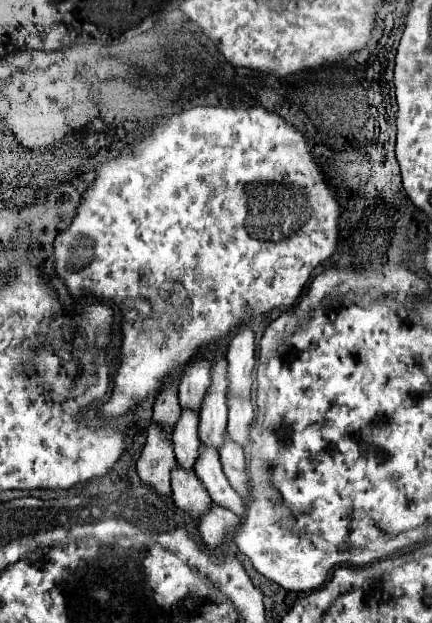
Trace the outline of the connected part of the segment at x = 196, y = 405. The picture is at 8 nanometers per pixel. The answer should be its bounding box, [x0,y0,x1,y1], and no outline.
[178,357,210,413]

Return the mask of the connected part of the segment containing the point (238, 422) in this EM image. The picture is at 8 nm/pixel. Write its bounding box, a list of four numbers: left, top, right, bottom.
[228,399,254,447]

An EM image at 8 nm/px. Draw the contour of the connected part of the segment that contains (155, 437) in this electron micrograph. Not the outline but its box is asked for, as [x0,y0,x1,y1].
[136,423,176,495]

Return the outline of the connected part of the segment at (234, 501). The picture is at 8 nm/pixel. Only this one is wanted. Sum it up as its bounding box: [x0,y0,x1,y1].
[194,447,246,517]

